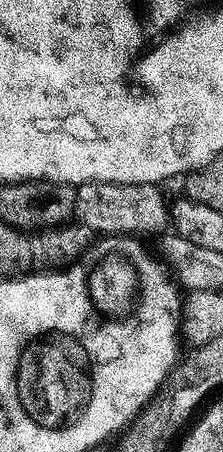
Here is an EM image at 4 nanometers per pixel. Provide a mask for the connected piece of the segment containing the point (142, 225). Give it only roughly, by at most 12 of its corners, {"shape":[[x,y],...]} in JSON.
{"shape":[[90,181],[73,217],[95,235],[144,235],[165,223],[154,185]]}

